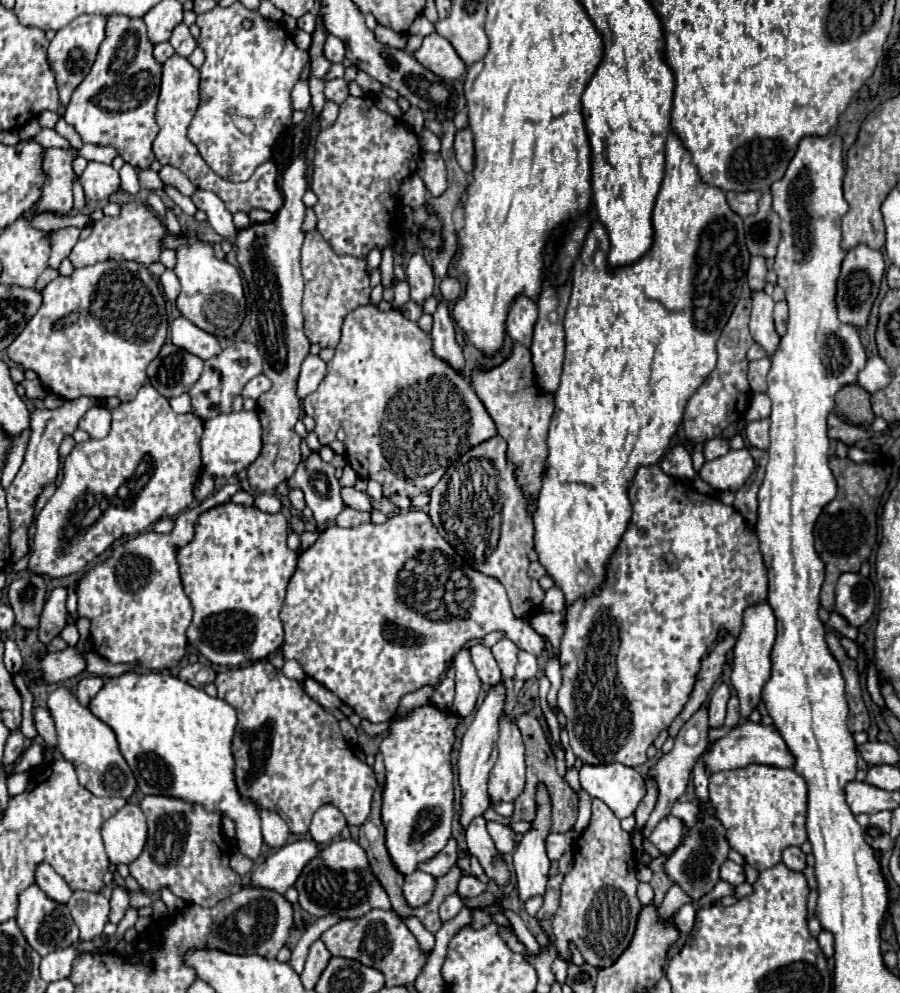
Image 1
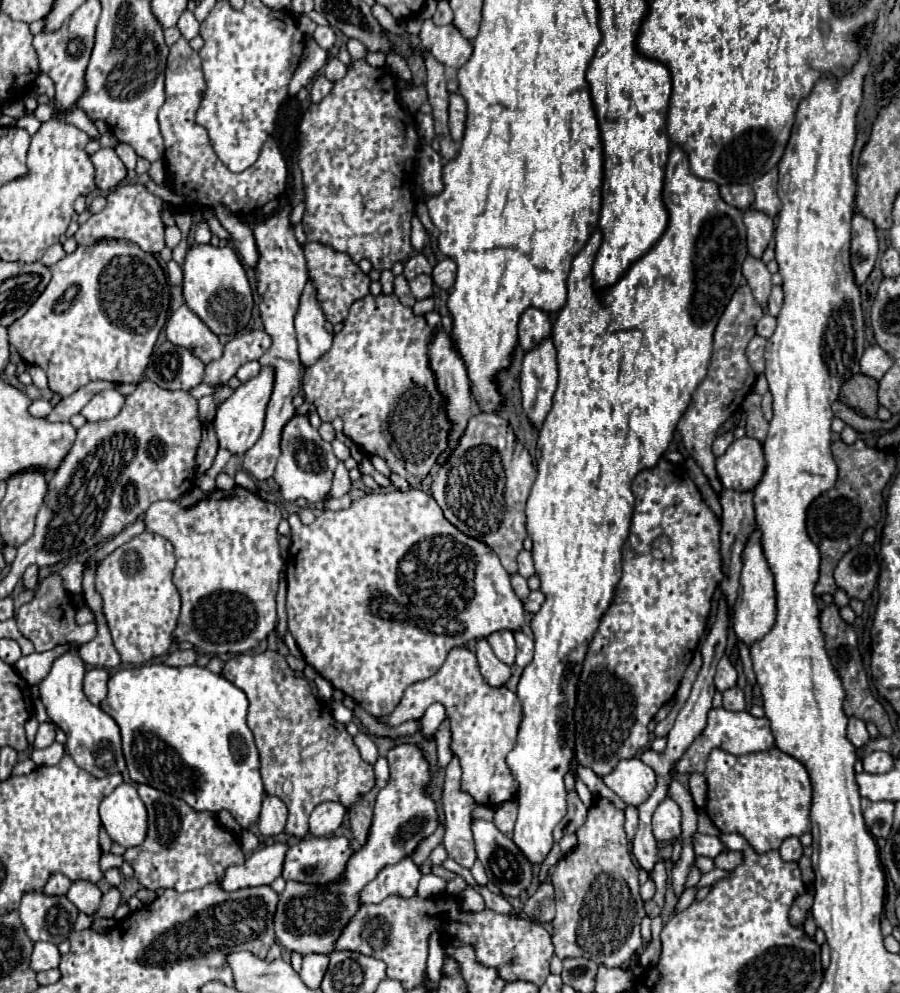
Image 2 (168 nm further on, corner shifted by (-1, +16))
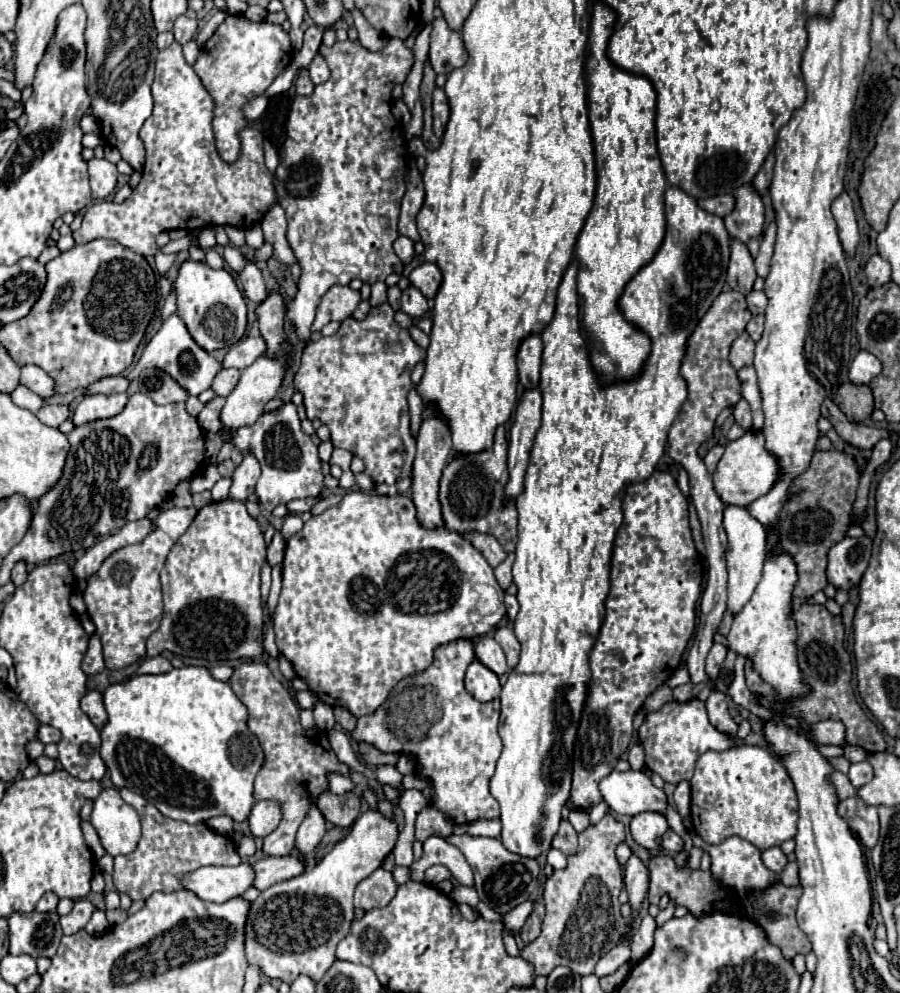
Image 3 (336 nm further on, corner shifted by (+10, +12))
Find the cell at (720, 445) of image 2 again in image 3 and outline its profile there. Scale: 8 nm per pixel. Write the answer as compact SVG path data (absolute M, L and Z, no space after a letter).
M716 444L716 446L704 456L704 464L706 464L708 472L714 472L714 468L716 468L716 464L718 464L718 460L722 458L722 454L724 454L724 446L722 446L722 444Z

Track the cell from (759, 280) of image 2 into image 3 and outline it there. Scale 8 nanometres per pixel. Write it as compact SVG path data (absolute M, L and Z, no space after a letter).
M732 240L730 250L732 250L732 254L730 254L730 266L728 266L726 282L730 284L732 290L738 290L746 296L748 292L752 292L752 286L756 280L754 260L752 260L748 248L738 240Z

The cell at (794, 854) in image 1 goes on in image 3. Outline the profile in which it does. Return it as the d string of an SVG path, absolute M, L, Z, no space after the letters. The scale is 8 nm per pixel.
M774 846L774 848L764 850L764 852L762 852L762 860L764 860L766 868L770 868L770 870L776 872L776 874L780 874L780 872L784 870L786 862L788 862L788 858L786 858L786 854L782 852L780 846Z

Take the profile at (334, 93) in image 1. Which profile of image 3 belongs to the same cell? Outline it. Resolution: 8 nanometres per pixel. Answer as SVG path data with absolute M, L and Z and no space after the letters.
M320 54L312 60L312 64L308 66L308 72L310 72L310 78L314 84L324 84L330 78L330 68Z

